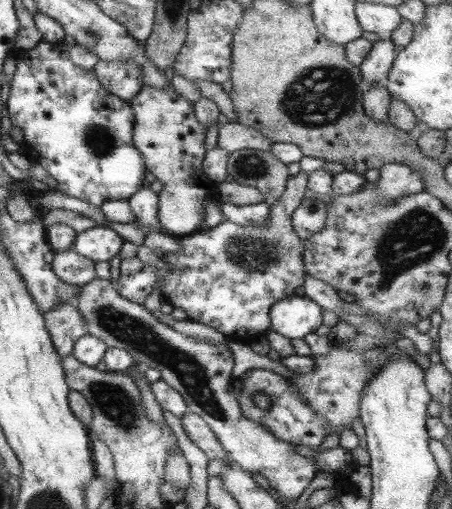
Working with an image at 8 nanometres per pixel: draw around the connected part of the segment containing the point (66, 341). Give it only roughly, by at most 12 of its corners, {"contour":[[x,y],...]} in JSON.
{"contour":[[59,302],[43,312],[51,344],[61,360],[86,335],[77,305]]}

